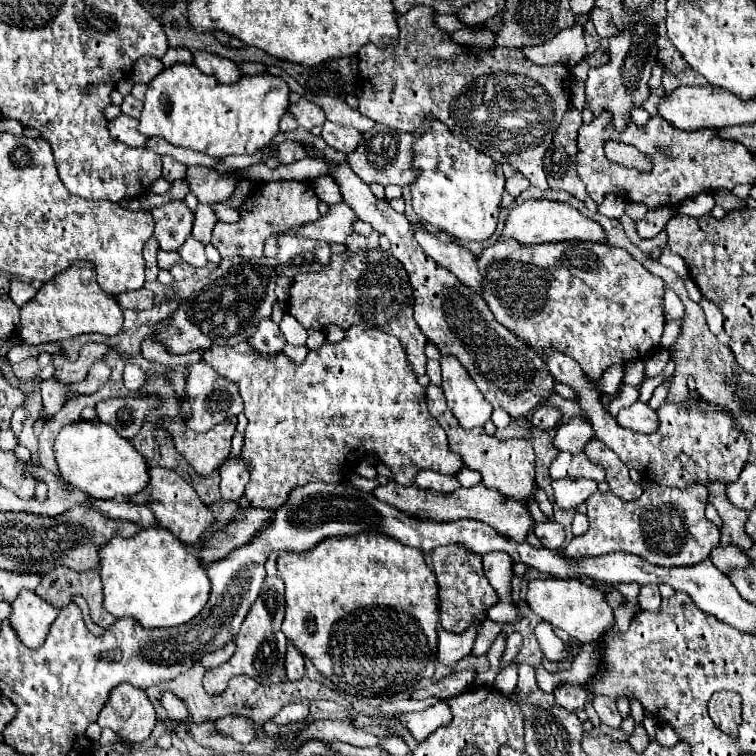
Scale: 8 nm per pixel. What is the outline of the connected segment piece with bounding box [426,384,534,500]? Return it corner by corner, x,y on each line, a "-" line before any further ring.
430,384
426,388
426,400
428,400
428,410
432,412
432,416
436,416
438,422
444,426
452,452
458,452
468,468
478,470
482,474
482,484
490,488
498,488
504,496
516,496
520,500
528,498
534,486
534,450
528,440
518,440
518,438
498,440
494,436
488,436
484,428
472,428
472,430
462,428
456,416
448,412
440,386

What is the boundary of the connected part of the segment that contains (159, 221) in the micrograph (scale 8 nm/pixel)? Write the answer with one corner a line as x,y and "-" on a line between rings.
172,200
150,212
154,216
154,236
162,250
178,250
192,232
194,212
184,200

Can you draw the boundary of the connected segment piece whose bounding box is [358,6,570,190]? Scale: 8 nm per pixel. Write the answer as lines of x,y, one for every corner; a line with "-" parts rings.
428,6
412,8
398,18
400,42
396,48
380,50
374,44
366,44
364,48
360,48
358,60
362,98
358,112
378,124
410,134
422,130
428,132
428,122
440,120
458,140
470,142
476,150
488,154
498,164
510,164
514,170
520,170
530,180
530,184
546,190
548,184
544,174
544,154
552,146
554,132
570,108
570,76
560,74
568,68
560,64
534,64
530,58
524,56
520,48
498,46
496,50
480,50
478,54
470,54
468,46
456,44
448,32
436,26
434,16
436,10

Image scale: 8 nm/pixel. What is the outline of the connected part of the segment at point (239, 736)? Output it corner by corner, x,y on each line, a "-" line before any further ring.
224,716
216,720
216,726
220,728
220,732
226,732
228,736
232,736
236,742
242,742
242,744
248,744
256,738
254,722
246,720
244,716

